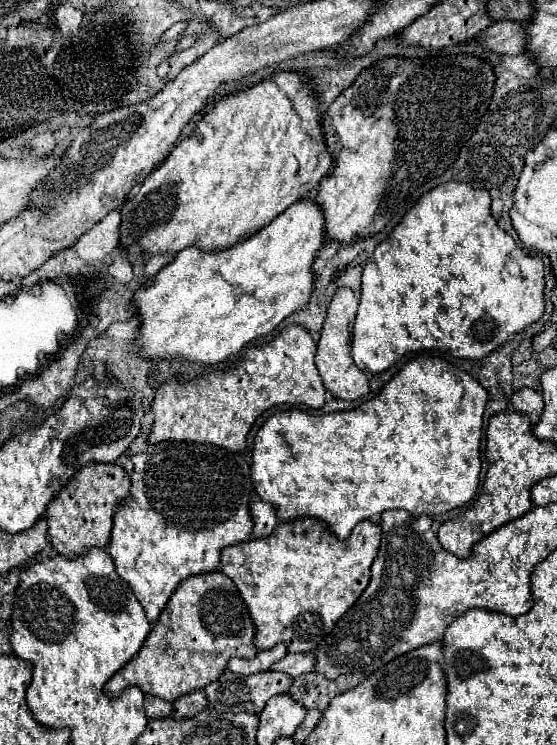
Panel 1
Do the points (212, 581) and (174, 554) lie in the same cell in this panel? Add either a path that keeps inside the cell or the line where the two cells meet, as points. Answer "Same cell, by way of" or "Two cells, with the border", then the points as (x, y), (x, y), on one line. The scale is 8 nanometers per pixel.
Two cells, with the border (152, 625), (159, 619), (171, 594), (175, 592), (177, 586), (183, 580), (186, 580), (189, 576), (206, 574), (207, 572), (214, 572), (220, 569)

